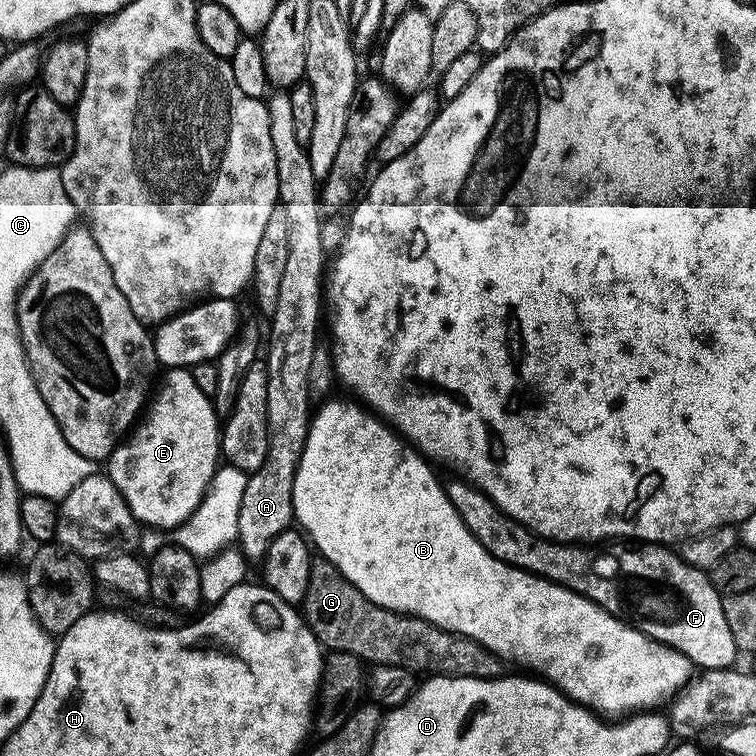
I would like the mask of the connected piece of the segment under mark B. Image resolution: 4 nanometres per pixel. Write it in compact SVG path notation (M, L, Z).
M325 399L321 403L325 404L317 412L315 409L311 413L308 437L304 440L304 449L300 452L300 463L296 465L292 515L295 523L303 529L307 539L314 545L315 551L323 559L329 560L355 588L362 590L362 594L366 594L366 598L395 612L420 616L448 632L455 632L457 636L468 636L505 662L513 660L516 664L525 664L526 667L536 671L533 673L543 674L547 683L559 688L568 699L583 704L584 707L591 708L600 714L628 711L631 713L633 710L651 709L656 706L652 704L658 703L663 696L669 697L688 682L690 672L687 672L687 668L690 668L690 661L678 650L669 648L667 644L659 644L651 636L645 636L639 628L634 628L631 624L619 620L617 616L611 616L606 609L599 608L593 600L587 600L577 592L571 592L568 588L562 587L561 584L552 584L549 580L543 580L541 576L533 576L532 573L523 572L520 568L512 568L506 562L490 555L480 545L478 538L474 538L474 534L470 534L470 530L466 530L462 518L458 518L458 510L454 510L454 506L450 502L445 485L442 480L440 484L439 478L432 473L433 465L421 453L417 452L403 436L393 431L379 415L373 414L367 407L361 406L359 403L351 404L348 400L332 399Z

